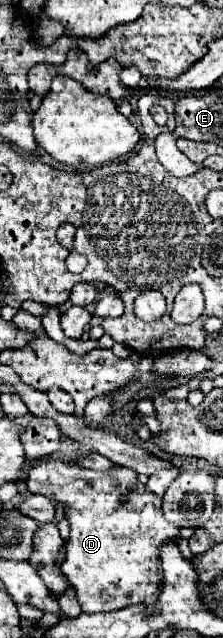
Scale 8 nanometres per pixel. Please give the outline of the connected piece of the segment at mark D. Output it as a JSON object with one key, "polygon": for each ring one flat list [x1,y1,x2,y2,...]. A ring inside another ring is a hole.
{"polygon":[[40,460,30,464,26,472,28,490,34,494,44,494,52,502,62,502,68,522,70,538,66,542,66,560,60,570,74,586,82,612,94,614,98,610,120,610,126,606,142,604,154,608,162,588,162,566,158,558,158,546,164,540,176,540,178,526,170,524,162,516,162,500,154,496,144,484,136,480,136,472,128,468,116,468,110,472,96,472,80,468,76,464,64,464,54,460]]}

